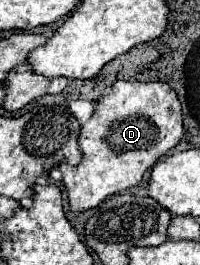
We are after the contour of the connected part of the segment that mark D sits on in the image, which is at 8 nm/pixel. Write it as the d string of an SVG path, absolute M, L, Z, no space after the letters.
M117 80L111 92L97 100L93 116L81 126L81 162L77 166L59 164L69 208L73 212L83 212L99 206L107 196L137 186L143 174L179 144L183 136L181 120L181 104L169 84Z

